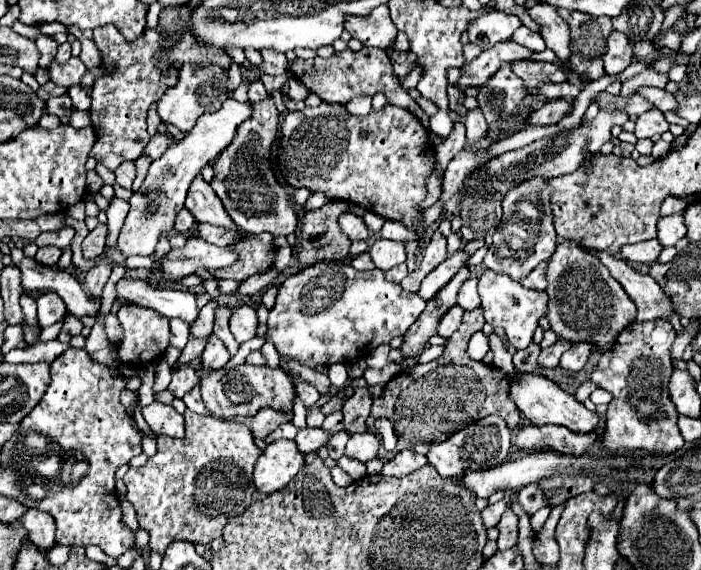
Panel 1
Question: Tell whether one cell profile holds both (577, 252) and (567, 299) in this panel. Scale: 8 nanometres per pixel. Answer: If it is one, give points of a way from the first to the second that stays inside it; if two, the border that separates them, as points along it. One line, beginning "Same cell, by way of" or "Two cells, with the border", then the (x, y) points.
Same cell, by way of (561, 291)

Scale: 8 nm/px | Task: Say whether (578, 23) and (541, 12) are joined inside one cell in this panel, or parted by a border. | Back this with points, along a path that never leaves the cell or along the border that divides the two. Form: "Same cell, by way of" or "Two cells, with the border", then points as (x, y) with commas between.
Two cells, with the border (558, 9), (559, 16), (567, 22), (570, 30), (571, 55), (564, 65)

